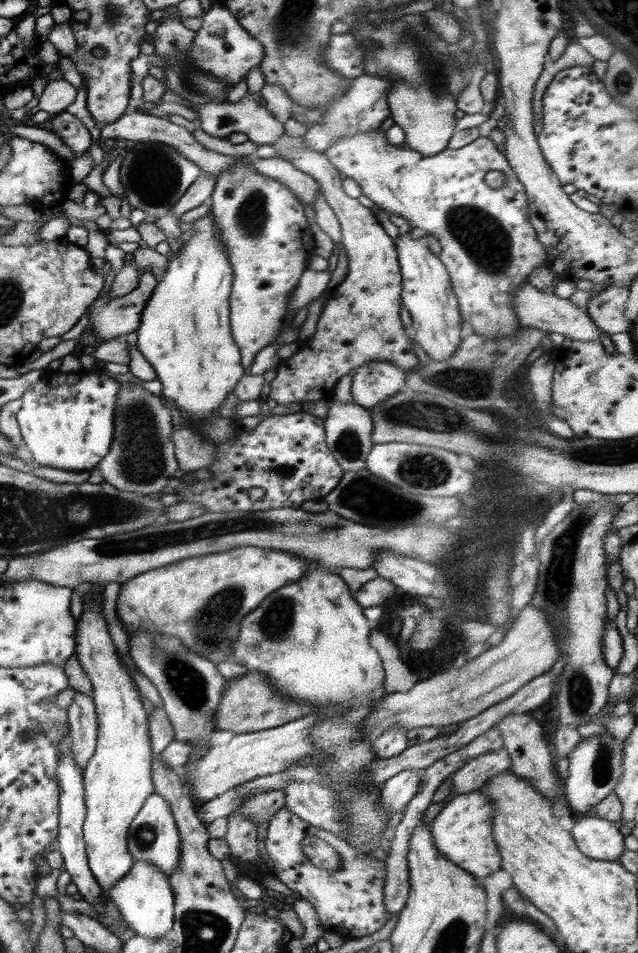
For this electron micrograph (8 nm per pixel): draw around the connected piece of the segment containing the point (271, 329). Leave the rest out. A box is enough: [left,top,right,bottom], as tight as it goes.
[208,155,314,372]

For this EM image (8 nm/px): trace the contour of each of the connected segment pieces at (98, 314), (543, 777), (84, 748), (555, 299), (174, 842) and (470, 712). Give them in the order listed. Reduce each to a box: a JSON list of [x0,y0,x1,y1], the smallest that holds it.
[[88,268,159,341],[493,714,563,803],[66,690,97,771],[512,282,603,342],[128,792,180,878],[363,603,559,741]]

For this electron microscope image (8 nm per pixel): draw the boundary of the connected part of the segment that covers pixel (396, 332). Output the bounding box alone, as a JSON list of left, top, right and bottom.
[269,133,421,404]

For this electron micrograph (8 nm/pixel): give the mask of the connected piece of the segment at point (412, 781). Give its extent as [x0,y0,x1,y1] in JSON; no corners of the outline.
[379,770,421,814]

